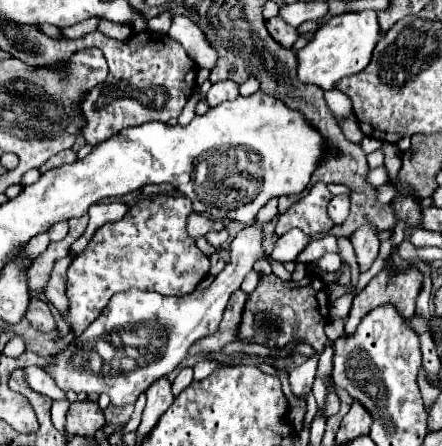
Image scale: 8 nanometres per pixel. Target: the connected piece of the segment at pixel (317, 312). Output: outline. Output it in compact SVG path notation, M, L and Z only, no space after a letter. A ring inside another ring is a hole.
M274 274L262 276L258 288L246 300L236 340L268 348L282 348L292 340L304 340L316 352L322 352L326 346L324 326L328 322L328 306L328 290L316 274L306 276L302 282L282 282ZM260 292L264 292L264 298Z

